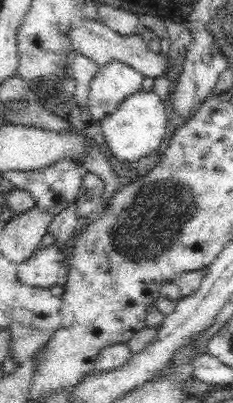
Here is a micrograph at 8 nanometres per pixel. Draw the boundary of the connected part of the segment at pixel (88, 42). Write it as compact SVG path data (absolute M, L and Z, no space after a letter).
M87 17L80 24L74 25L69 36L72 38L74 50L87 59L92 59L98 69L109 61L118 60L139 71L145 78L155 78L160 77L164 71L168 71L168 65L173 64L167 55L150 50L138 34L118 35L106 24L92 17Z

